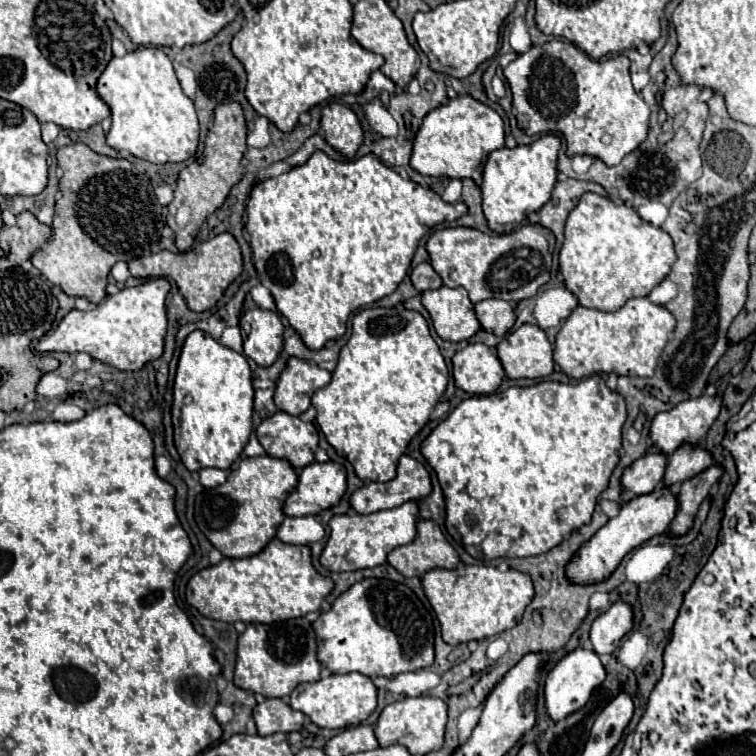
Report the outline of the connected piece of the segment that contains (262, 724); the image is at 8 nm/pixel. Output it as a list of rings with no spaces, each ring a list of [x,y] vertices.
[[[266,698],[262,704],[254,708],[254,722],[258,726],[260,736],[268,736],[274,732],[294,732],[304,724],[304,714],[292,710],[282,698]]]

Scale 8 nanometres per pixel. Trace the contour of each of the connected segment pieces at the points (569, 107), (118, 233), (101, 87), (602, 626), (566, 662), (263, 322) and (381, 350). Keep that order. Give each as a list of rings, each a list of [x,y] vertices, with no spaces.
[[[552,40],[542,46],[532,46],[528,52],[520,54],[514,62],[504,68],[504,76],[510,84],[514,96],[514,108],[518,126],[528,134],[548,134],[560,132],[568,144],[568,156],[588,154],[600,158],[608,166],[616,166],[628,152],[636,150],[638,144],[648,134],[648,104],[636,94],[630,82],[630,60],[626,56],[616,56],[604,62],[590,60],[580,48],[566,40]]]
[[[82,142],[60,148],[56,158],[58,158],[58,166],[64,170],[60,180],[62,198],[56,202],[52,238],[42,246],[40,252],[36,252],[38,256],[32,258],[32,264],[52,284],[60,284],[68,296],[84,296],[98,304],[106,298],[108,274],[118,260],[134,260],[158,250],[160,234],[166,224],[162,216],[164,208],[154,198],[146,174],[140,174],[136,166],[128,160],[116,160],[116,158],[96,154],[92,148],[88,148]]]
[[[142,46],[134,52],[128,52],[122,58],[112,58],[98,78],[96,86],[100,98],[112,110],[112,128],[106,134],[108,144],[116,150],[126,150],[136,158],[148,160],[152,164],[166,164],[166,162],[184,162],[192,158],[198,150],[198,118],[194,110],[194,102],[182,92],[180,82],[174,74],[172,60],[156,46]]]
[[[616,602],[600,614],[592,628],[590,628],[590,642],[592,650],[602,656],[602,654],[612,654],[618,646],[620,640],[630,632],[632,628],[632,608],[626,602]]]
[[[576,648],[574,652],[566,654],[546,676],[546,682],[544,682],[544,706],[546,706],[546,712],[552,720],[564,720],[568,714],[572,712],[578,712],[580,708],[586,706],[592,690],[596,686],[602,684],[602,680],[606,678],[606,670],[600,662],[600,658],[592,652],[592,650],[582,650],[582,648]]]
[[[252,308],[240,318],[244,332],[244,354],[260,366],[272,366],[284,346],[284,324],[280,314]]]
[[[368,308],[354,316],[352,336],[340,352],[338,366],[332,372],[332,382],[312,396],[312,406],[318,410],[316,422],[326,440],[340,456],[346,456],[360,480],[388,482],[396,476],[398,458],[408,448],[408,442],[430,420],[434,406],[448,386],[448,368],[438,344],[430,336],[426,318],[420,312],[406,308]]]

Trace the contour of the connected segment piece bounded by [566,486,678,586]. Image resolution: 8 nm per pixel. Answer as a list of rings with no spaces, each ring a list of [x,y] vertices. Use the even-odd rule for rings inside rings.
[[[658,486],[650,494],[632,498],[620,508],[620,514],[616,518],[610,518],[582,548],[578,548],[578,552],[574,554],[574,560],[566,564],[566,578],[572,584],[580,584],[580,586],[604,582],[618,568],[618,564],[628,552],[642,546],[650,538],[666,532],[668,524],[676,516],[676,510],[678,510],[678,500],[672,494],[672,490],[666,486]]]

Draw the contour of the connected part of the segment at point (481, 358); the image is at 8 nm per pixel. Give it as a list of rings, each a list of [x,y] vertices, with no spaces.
[[[468,344],[452,358],[454,382],[468,394],[492,394],[504,378],[504,368],[494,348],[486,344]]]

